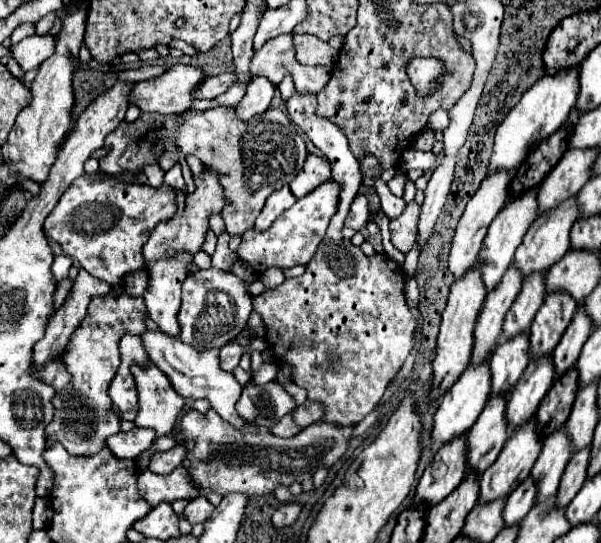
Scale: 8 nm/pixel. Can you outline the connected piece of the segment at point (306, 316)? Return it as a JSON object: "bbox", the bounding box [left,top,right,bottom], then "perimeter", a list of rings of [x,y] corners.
{"bbox":[254,95,416,427],"perimeter":[[[300,95],[286,103],[290,119],[308,135],[308,139],[324,153],[332,167],[332,181],[340,185],[340,199],[338,211],[334,213],[326,237],[322,239],[314,259],[306,265],[306,271],[296,279],[286,279],[276,289],[266,289],[262,295],[254,299],[254,311],[262,317],[266,325],[266,341],[272,349],[272,357],[276,365],[290,367],[292,381],[308,391],[310,401],[318,401],[326,405],[326,419],[334,425],[350,427],[358,425],[382,399],[388,383],[404,365],[410,349],[412,349],[412,335],[416,331],[416,319],[406,305],[404,287],[406,275],[402,267],[392,261],[386,253],[374,253],[366,257],[360,247],[354,247],[342,235],[344,219],[348,215],[350,203],[354,195],[358,195],[362,183],[362,171],[358,159],[352,155],[348,147],[346,135],[330,119],[316,115],[316,95]]]}

